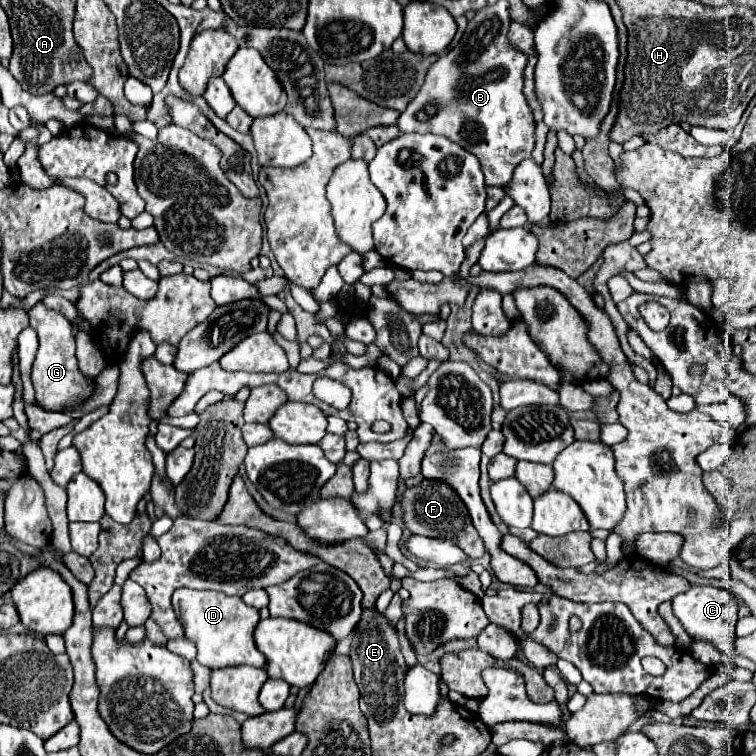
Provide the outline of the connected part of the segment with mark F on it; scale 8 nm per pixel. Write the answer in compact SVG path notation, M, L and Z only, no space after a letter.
M424 478L420 484L406 488L404 496L402 496L402 522L414 534L454 540L470 558L480 558L488 552L484 546L484 540L474 530L466 504L460 500L456 490L452 486L448 486L444 480Z

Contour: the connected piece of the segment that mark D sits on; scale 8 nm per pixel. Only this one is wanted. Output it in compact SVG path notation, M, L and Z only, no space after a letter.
M178 588L172 594L172 602L174 606L180 608L180 622L184 626L184 636L196 644L200 664L208 668L226 668L238 664L264 668L264 656L256 650L252 638L260 616L258 610L246 606L242 598L226 596L222 592Z

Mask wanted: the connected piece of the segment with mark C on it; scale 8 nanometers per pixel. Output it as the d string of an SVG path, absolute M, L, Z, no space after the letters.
M690 586L686 592L678 594L672 600L672 608L676 618L682 622L684 630L692 636L692 638L700 638L700 640L708 640L712 642L722 654L730 656L732 648L734 648L734 626L738 620L738 602L736 596L730 594L728 590L722 588L714 588L714 586Z

